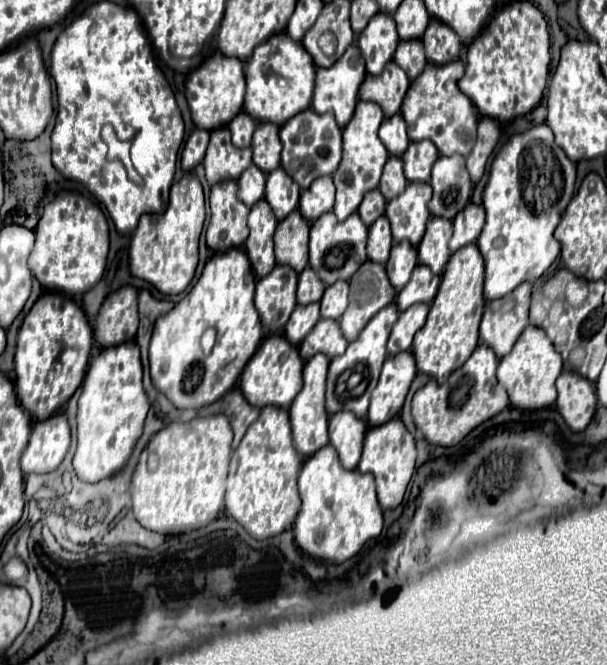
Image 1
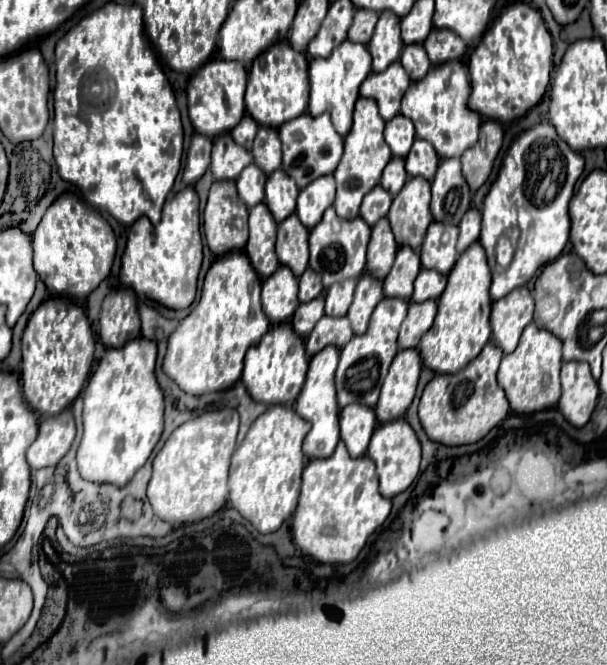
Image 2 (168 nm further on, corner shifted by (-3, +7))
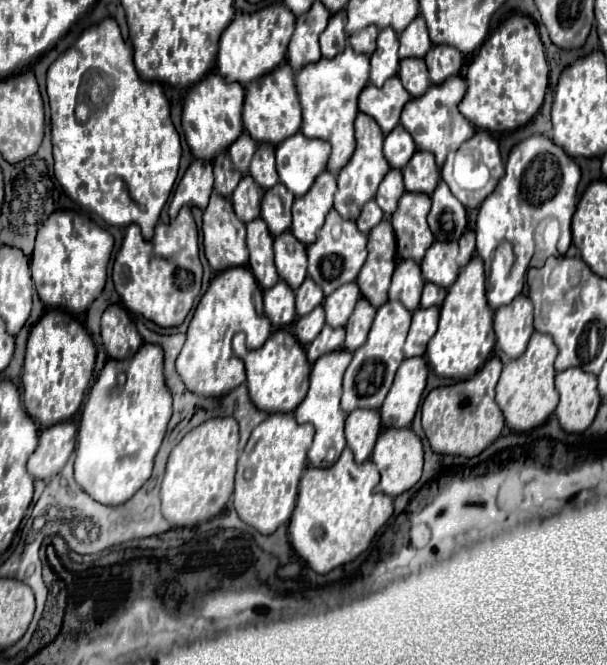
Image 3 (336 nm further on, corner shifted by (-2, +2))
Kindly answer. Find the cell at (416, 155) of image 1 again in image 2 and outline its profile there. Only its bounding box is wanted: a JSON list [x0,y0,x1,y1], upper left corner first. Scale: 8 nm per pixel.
[406,138,438,182]

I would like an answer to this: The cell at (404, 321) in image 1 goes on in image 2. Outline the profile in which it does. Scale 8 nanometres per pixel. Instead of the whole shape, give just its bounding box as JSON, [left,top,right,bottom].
[398,300,436,350]

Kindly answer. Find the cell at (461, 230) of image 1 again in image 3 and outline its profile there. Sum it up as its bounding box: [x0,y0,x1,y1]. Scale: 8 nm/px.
[459,229,475,267]

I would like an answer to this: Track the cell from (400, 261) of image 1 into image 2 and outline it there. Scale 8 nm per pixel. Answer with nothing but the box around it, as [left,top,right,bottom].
[384,246,420,298]

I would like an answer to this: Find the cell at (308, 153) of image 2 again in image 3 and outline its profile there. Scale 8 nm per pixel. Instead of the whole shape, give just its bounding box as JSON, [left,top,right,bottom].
[277,133,331,197]

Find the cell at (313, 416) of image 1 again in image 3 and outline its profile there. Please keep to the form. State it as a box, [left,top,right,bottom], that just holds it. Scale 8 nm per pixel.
[295,349,351,467]

